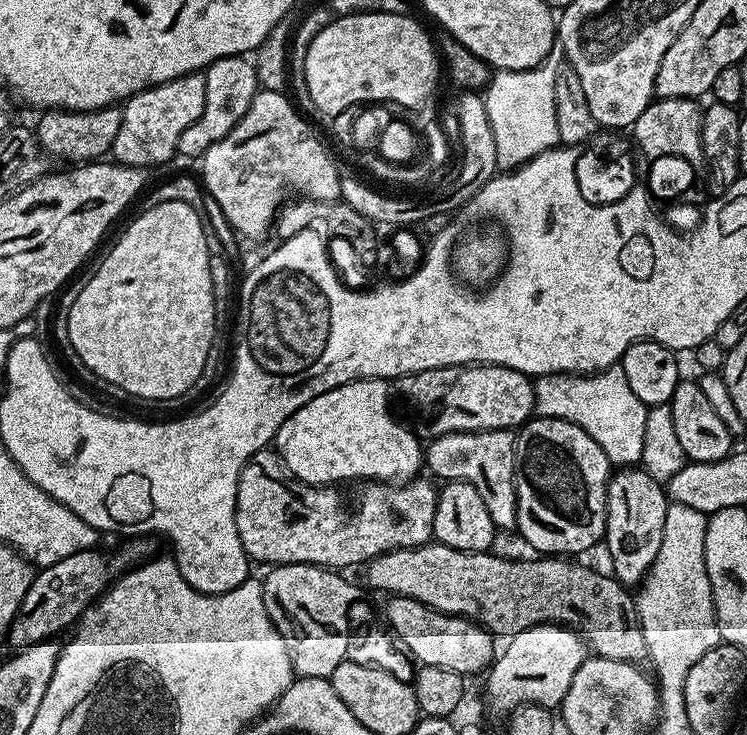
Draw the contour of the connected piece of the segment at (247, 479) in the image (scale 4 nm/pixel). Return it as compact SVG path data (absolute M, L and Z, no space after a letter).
M265 450L255 452L246 462L246 466L242 470L242 474L238 478L238 494L236 495L236 525L238 526L238 538L242 538L242 546L246 550L249 561L256 560L263 566L275 566L278 564L317 564L320 568L331 568L333 570L348 570L351 564L367 565L369 560L375 556L381 556L387 552L393 552L399 548L416 548L419 544L429 543L433 539L432 527L434 526L434 510L436 509L436 498L438 495L437 485L432 485L431 479L420 480L421 478L413 478L403 482L384 483L378 480L366 480L356 482L348 486L317 486L314 484L303 484L301 480L295 478L287 478L289 470L284 464L284 459L280 457L280 453L275 450Z

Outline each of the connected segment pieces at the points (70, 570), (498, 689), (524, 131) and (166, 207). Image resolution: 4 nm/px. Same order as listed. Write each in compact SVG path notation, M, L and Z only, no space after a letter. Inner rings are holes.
M132 538L120 548L117 556L108 557L96 548L87 548L78 554L70 554L70 558L62 558L62 562L54 562L54 566L39 569L32 577L30 590L26 590L26 598L22 598L20 609L8 628L9 645L19 650L43 640L59 637L63 628L71 629L84 615L87 608L92 607L97 599L103 597L118 574L149 559L153 555L152 544L148 538Z
M539 624L530 630L522 630L505 644L508 645L505 648L503 645L486 672L489 706L503 714L511 713L522 704L540 704L544 708L559 709L566 698L566 690L570 690L570 682L574 682L574 674L578 674L578 666L582 666L586 658L584 639L562 624Z
M541 66L521 72L497 71L483 89L490 130L494 130L494 146L498 150L497 169L522 167L538 154L557 147L558 118L554 118L554 78L556 68Z
M162 202L152 210L146 210L136 214L132 225L116 240L116 245L104 256L104 261L96 268L96 273L87 277L86 286L82 289L70 307L68 320L70 343L82 362L94 372L98 378L116 383L128 392L129 397L137 396L140 400L176 400L184 396L200 380L204 367L208 364L208 355L212 352L212 343L216 340L216 295L214 294L214 282L210 270L210 254L206 244L206 236L203 233L201 213L196 212L186 202Z

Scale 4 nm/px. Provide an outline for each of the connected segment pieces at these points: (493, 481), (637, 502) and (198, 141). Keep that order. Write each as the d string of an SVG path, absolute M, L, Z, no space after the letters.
M511 428L437 436L427 441L426 468L433 472L433 477L441 476L441 481L465 480L474 486L482 494L494 526L512 530L516 527L516 438L517 433Z
M624 466L611 473L606 494L606 526L603 543L608 544L612 559L611 575L625 586L636 586L648 575L658 549L662 546L662 530L666 526L669 506L665 485L659 484L640 466Z
M243 55L215 60L204 72L204 77L206 78L206 106L202 106L202 114L198 117L198 122L194 122L194 126L186 126L182 138L178 138L176 151L181 157L183 155L203 157L204 151L214 146L218 138L226 138L226 134L230 134L230 130L238 126L242 114L250 110L250 102L254 102L256 93L261 91L255 63Z

